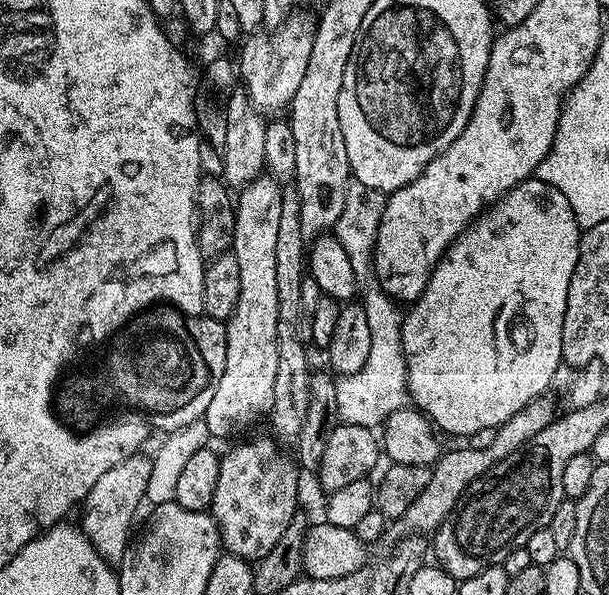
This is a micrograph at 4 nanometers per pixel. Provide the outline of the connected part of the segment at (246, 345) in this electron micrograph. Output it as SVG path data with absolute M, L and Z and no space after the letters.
M262 174L256 177L254 181L246 186L242 191L243 198L238 199L234 205L235 211L235 231L232 238L230 251L237 262L237 270L239 271L239 297L237 298L237 306L233 310L231 319L226 321L227 341L225 342L225 370L217 378L215 389L212 387L211 401L208 399L205 404L205 427L212 437L227 436L230 432L239 432L242 428L247 428L251 424L251 420L255 420L259 416L259 400L263 402L270 401L271 391L273 390L273 378L277 378L277 229L281 223L281 185L278 180L271 179L270 175Z

